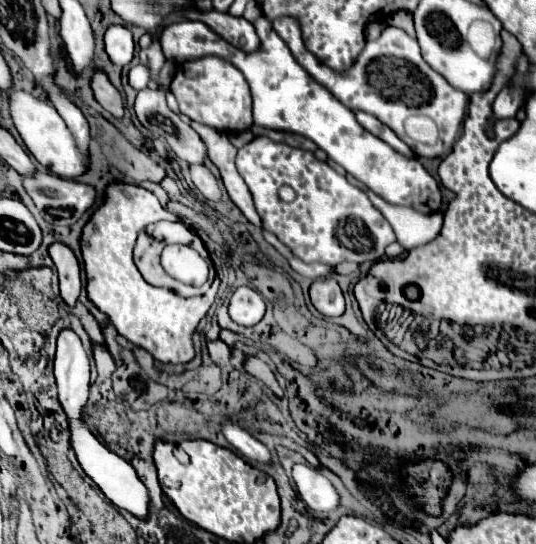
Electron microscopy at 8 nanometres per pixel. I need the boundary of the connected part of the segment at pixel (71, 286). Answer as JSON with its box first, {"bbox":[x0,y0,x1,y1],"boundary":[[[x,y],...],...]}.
{"bbox":[49,242,81,306],"boundary":[[[55,242],[49,246],[49,256],[55,262],[55,268],[59,272],[61,298],[69,306],[75,306],[75,302],[81,294],[81,266],[79,266],[75,252],[67,244]]]}

